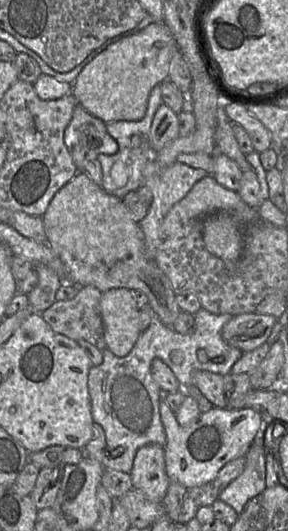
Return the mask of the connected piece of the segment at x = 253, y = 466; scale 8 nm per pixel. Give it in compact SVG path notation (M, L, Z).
M263 425L244 455L243 472L231 481L218 496L218 499L233 507L238 514L242 513L250 499L267 487L264 433L265 426Z

